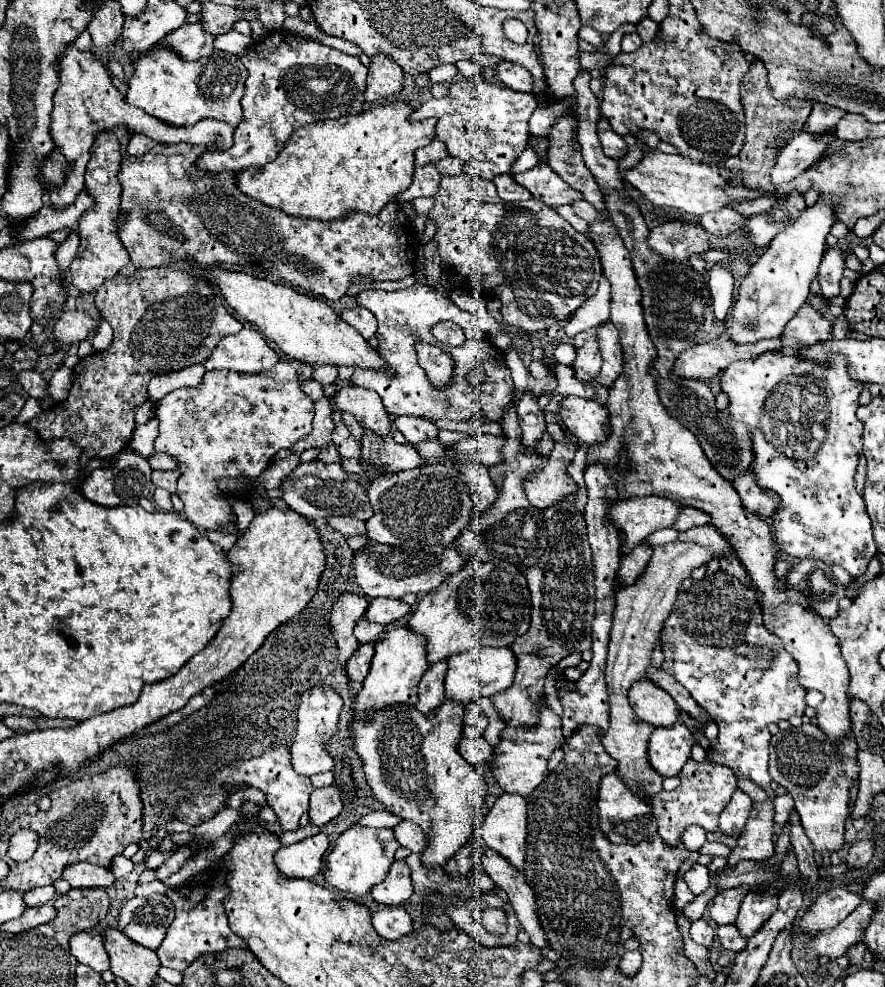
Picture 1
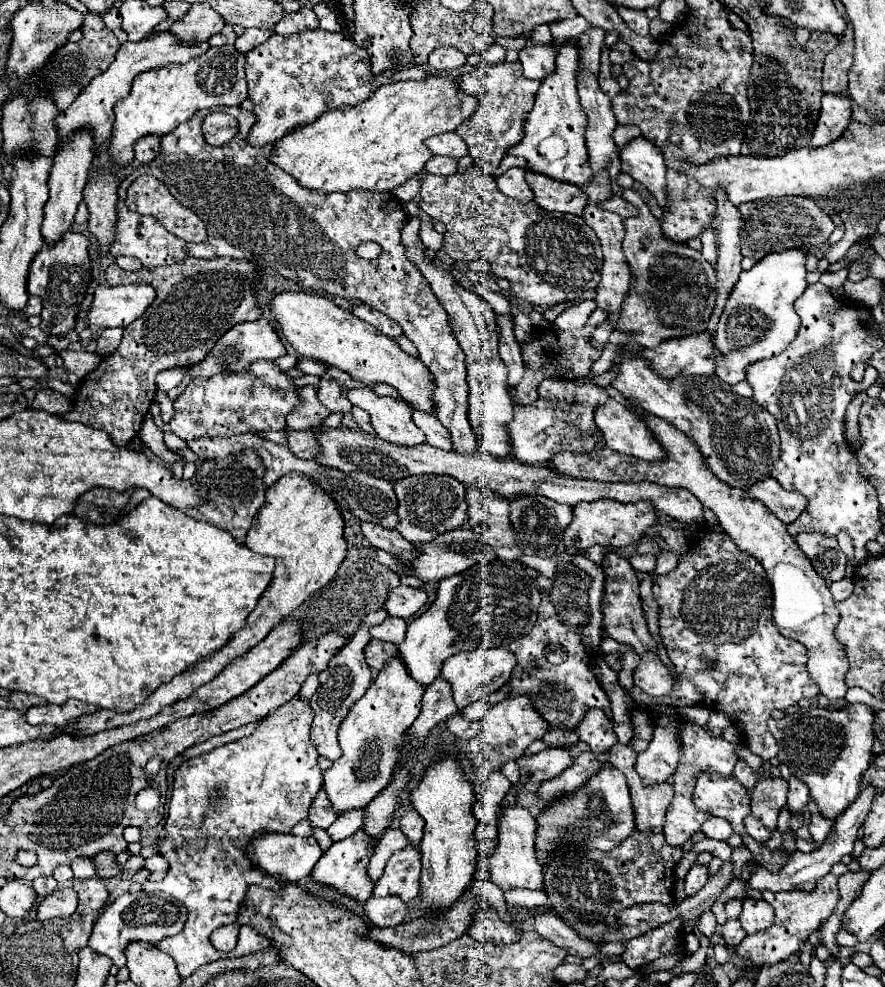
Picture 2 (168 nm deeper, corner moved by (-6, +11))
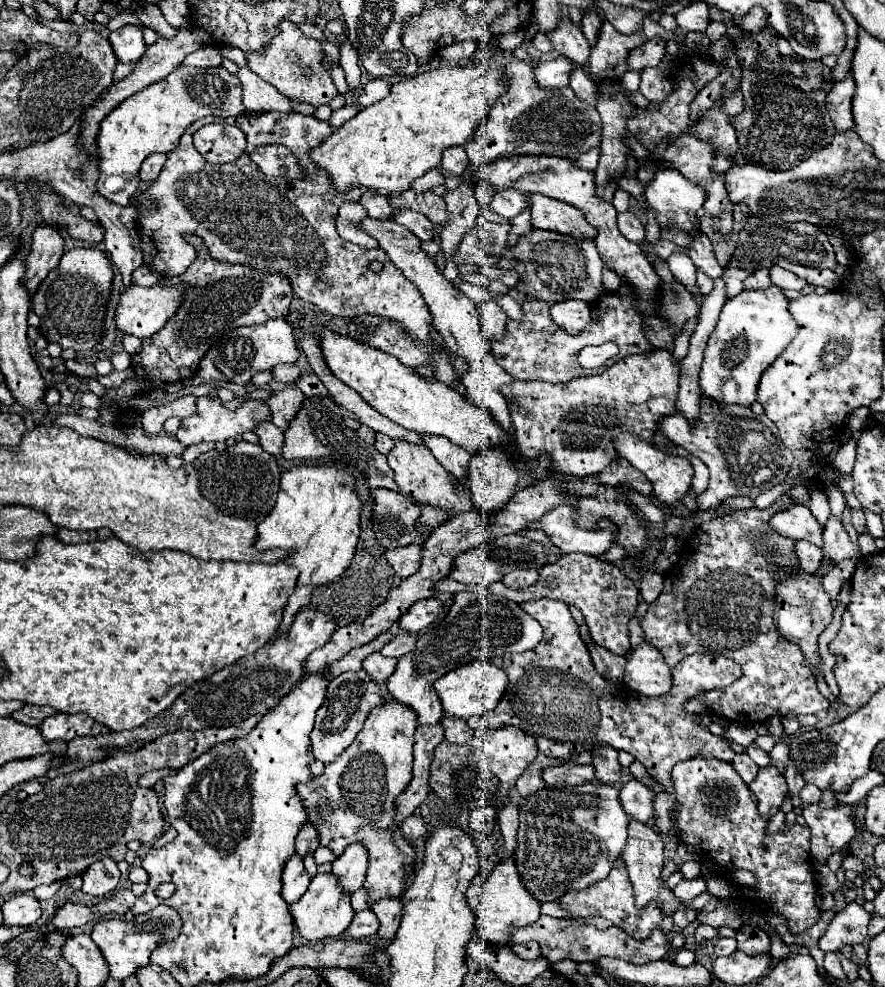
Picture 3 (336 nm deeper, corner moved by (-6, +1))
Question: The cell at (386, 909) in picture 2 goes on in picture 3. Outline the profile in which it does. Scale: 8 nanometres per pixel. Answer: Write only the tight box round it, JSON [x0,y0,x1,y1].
[347,910,379,940]

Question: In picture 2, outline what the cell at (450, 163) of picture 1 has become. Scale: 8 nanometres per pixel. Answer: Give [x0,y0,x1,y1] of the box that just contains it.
[425,156,457,174]

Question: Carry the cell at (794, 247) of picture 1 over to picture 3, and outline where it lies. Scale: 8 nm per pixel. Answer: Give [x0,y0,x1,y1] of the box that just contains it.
[699,286,797,408]

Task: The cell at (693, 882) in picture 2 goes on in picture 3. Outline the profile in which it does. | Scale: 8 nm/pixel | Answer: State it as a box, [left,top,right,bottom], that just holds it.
[673,906,695,928]

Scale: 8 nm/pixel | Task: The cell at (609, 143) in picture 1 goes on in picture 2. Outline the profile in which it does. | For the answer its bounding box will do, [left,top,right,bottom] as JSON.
[621,136,665,208]

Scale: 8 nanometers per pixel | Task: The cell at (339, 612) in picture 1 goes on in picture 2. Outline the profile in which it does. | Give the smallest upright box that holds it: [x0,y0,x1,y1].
[309,608,387,760]

